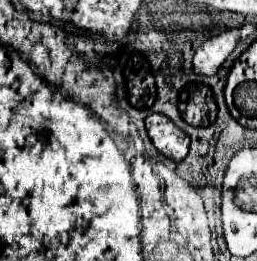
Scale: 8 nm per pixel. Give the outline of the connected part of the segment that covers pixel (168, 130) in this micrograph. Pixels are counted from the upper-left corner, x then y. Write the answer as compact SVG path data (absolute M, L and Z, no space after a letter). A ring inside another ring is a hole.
M150 113L146 117L146 129L148 129L148 135L150 135L154 147L162 155L166 155L174 161L182 161L188 155L190 137L180 127L176 127L166 115Z

